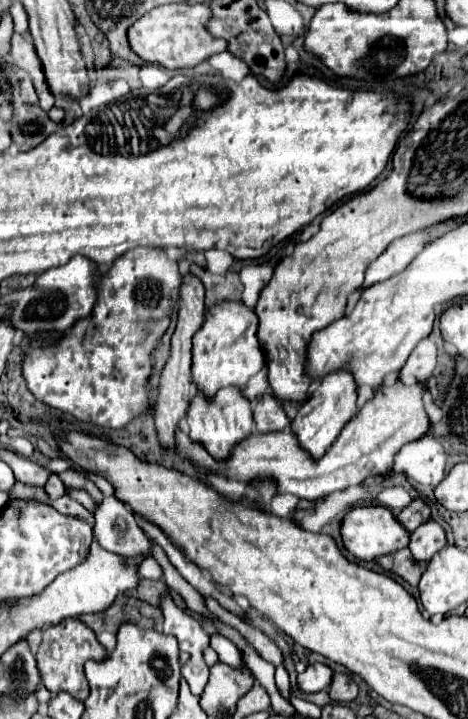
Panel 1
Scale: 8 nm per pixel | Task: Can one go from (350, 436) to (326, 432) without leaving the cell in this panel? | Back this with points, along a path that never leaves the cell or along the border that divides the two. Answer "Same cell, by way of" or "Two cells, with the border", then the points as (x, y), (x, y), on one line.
Two cells, with the border (319, 459), (325, 455), (327, 449), (335, 442), (339, 433), (345, 428), (345, 425), (356, 414)

